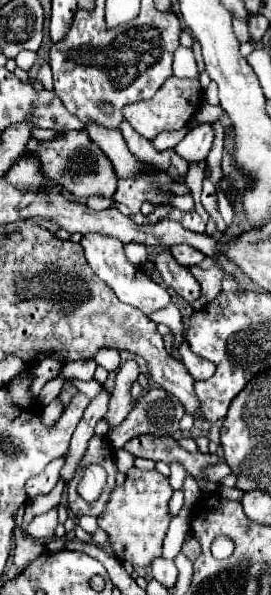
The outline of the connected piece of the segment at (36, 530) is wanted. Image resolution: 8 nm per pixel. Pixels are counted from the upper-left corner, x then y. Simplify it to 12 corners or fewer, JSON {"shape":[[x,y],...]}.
{"shape":[[57,508],[35,516],[27,536],[43,542],[53,538]]}

